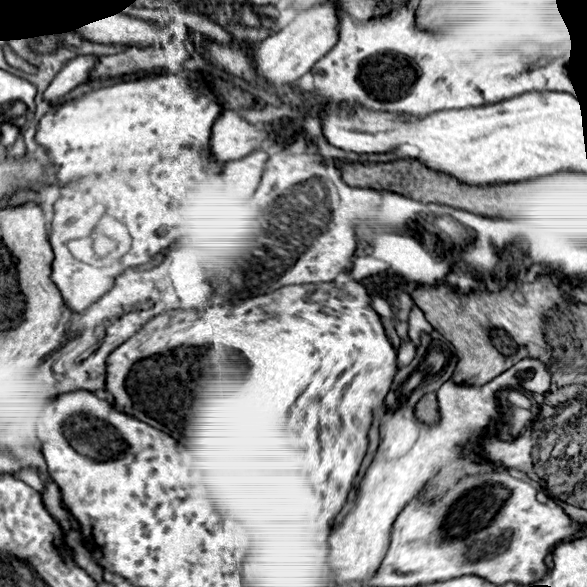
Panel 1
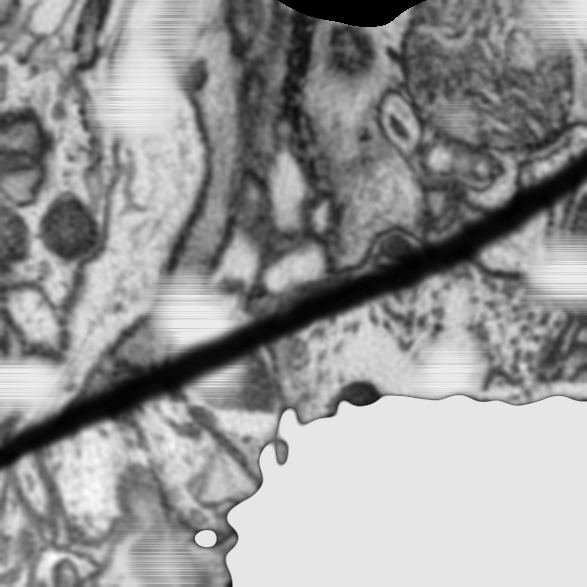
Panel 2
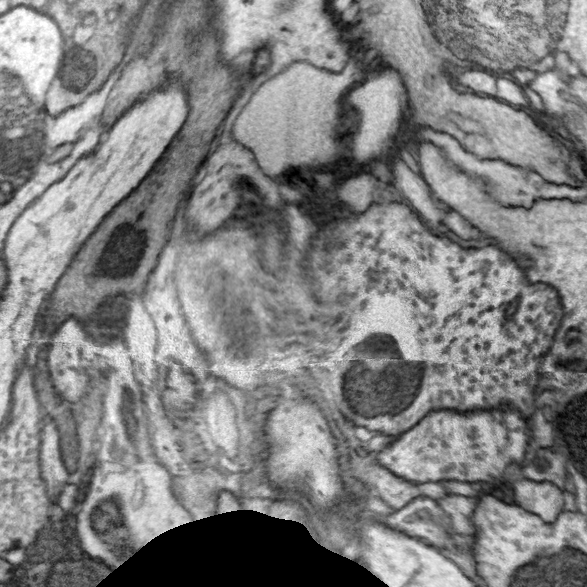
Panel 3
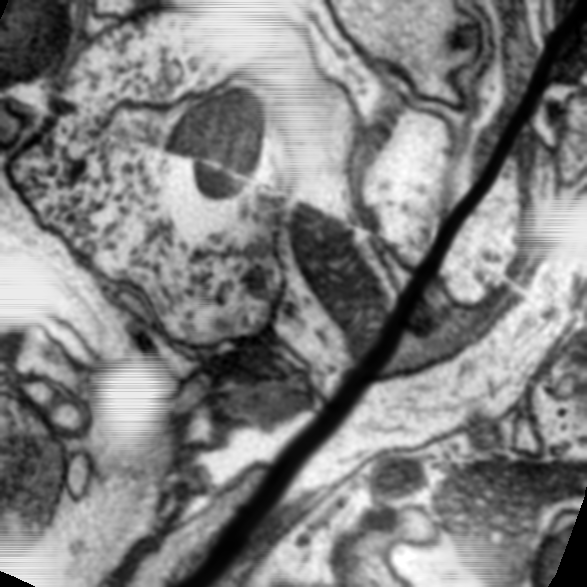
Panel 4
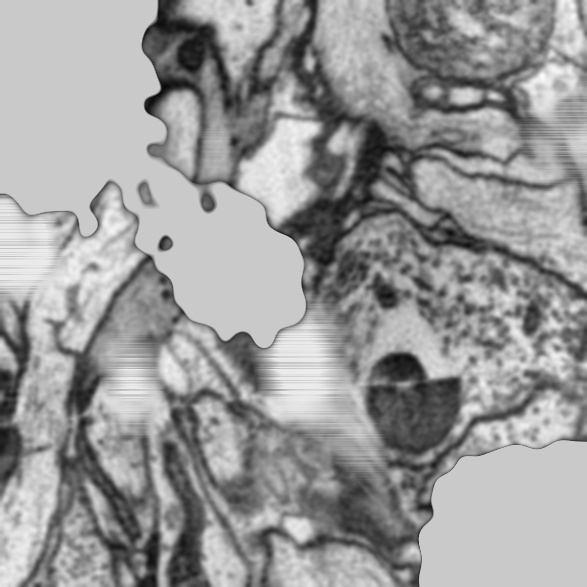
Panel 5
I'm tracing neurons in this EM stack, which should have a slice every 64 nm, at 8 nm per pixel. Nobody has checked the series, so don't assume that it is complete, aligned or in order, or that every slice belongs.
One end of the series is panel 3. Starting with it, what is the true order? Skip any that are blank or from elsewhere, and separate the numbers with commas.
3, 5, 4, 2, 1

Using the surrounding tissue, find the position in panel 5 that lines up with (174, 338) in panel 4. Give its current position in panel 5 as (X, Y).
(385, 206)

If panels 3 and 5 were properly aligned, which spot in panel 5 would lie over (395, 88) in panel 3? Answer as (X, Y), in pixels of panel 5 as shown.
(379, 125)

